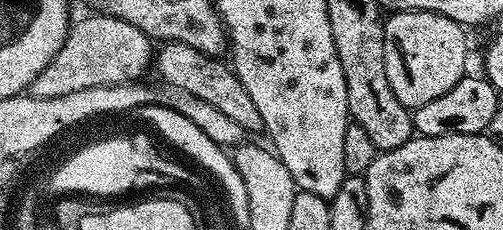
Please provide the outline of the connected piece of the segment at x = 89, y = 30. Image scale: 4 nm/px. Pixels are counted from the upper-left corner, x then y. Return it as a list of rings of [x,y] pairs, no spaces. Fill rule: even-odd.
[[[88,16],[92,17],[84,17],[69,28],[68,37],[58,55],[54,55],[54,59],[42,67],[38,79],[34,79],[30,87],[31,96],[58,99],[62,95],[74,95],[74,91],[86,91],[92,87],[136,83],[151,67],[153,38],[122,19]]]

